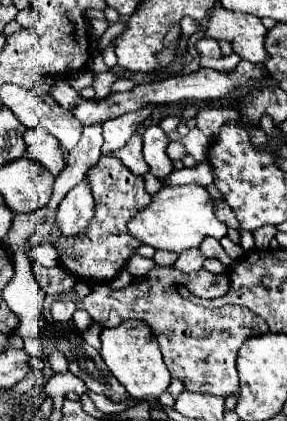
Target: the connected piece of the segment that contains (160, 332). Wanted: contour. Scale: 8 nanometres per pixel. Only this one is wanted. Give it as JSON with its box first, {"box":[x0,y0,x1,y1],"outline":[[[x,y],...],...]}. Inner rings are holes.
{"box":[78,265,268,397],"outline":[[[154,265],[140,283],[132,283],[124,289],[112,289],[106,283],[92,287],[92,293],[78,301],[80,309],[86,309],[90,317],[104,327],[118,327],[126,319],[140,319],[152,331],[164,355],[164,363],[174,379],[180,379],[186,391],[228,397],[240,393],[238,385],[238,351],[248,337],[268,333],[268,323],[242,305],[224,305],[218,309],[206,309],[176,293],[176,267]],[[158,295],[166,295],[160,303]]]}

